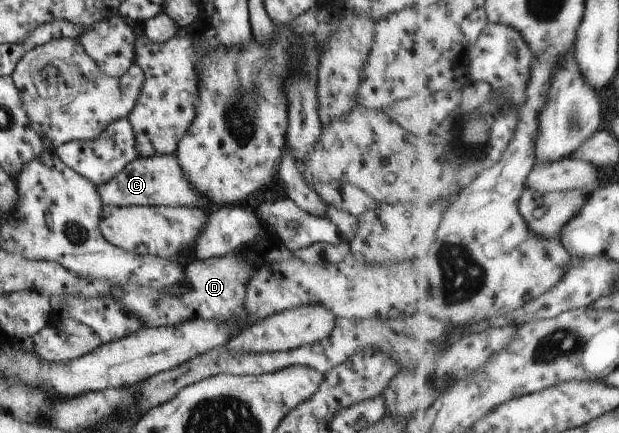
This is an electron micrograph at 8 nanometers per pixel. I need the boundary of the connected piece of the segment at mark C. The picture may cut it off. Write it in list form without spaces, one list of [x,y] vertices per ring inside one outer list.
[[[173,154],[151,155],[150,157],[137,157],[127,163],[115,177],[111,177],[107,183],[95,187],[97,195],[103,206],[130,207],[130,206],[185,206],[191,208],[206,208],[207,201],[199,191],[195,191],[183,171],[179,169]]]

